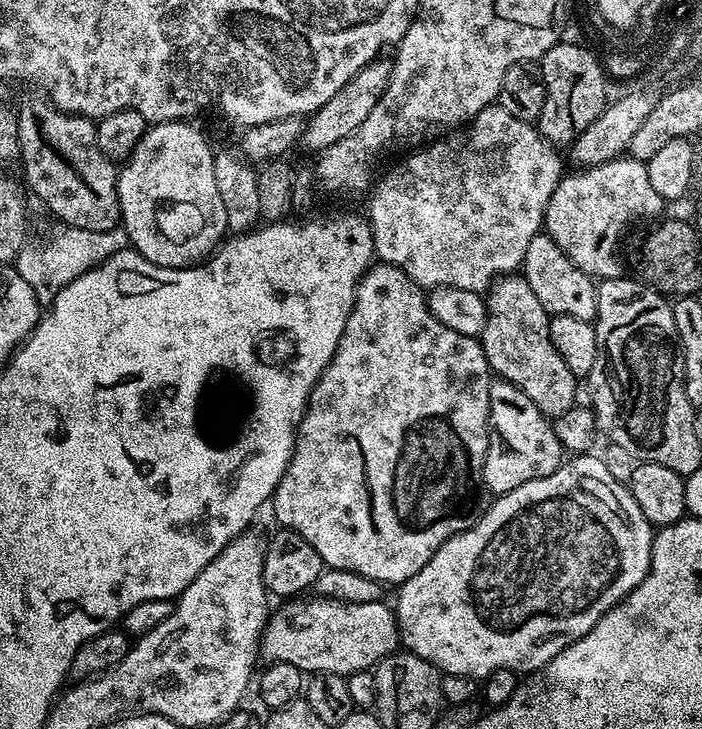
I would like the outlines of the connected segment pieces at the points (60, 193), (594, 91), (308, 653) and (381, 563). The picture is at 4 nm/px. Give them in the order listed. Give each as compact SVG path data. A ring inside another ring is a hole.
M28 90L20 100L18 117L20 121L20 154L24 160L24 176L32 192L57 216L61 225L78 227L82 230L106 231L121 223L119 194L117 192L118 168L113 161L98 150L96 124L89 117L76 116L56 107L40 90Z
M567 42L554 45L545 56L541 56L538 67L544 75L544 101L538 121L540 135L553 145L568 146L580 132L603 114L606 107L606 73L596 52L587 52L582 45Z
M292 598L280 609L269 615L268 623L260 634L260 656L268 659L268 662L277 664L289 664L305 674L325 672L326 674L338 674L347 678L355 672L366 672L375 669L382 658L392 655L401 647L400 627L396 621L395 611L384 605L383 599L374 602L362 602L361 604L345 604L343 600L330 600L327 598L315 598L316 600L304 600L308 598Z
M376 262L369 267L364 273L364 277L360 280L360 284L356 287L356 301L350 310L350 318L346 322L346 330L340 339L340 345L336 347L336 353L331 362L326 366L324 373L318 378L318 382L312 387L312 392L308 395L308 407L304 416L300 419L300 426L296 429L296 448L292 452L292 461L288 464L288 469L284 477L278 482L275 492L272 494L270 501L270 509L276 515L276 520L281 529L289 532L297 532L302 538L306 538L306 542L310 542L310 546L314 546L314 550L318 550L318 554L322 558L322 562L329 568L337 568L338 570L354 570L354 574L362 574L366 578L374 578L380 581L381 585L399 586L407 582L410 578L414 578L414 574L418 574L418 570L422 570L422 566L426 566L426 562L430 562L432 555L447 542L451 536L456 536L460 532L464 532L468 528L476 527L476 523L484 517L484 513L490 503L490 493L484 487L484 459L490 447L490 425L488 422L488 389L490 383L490 369L488 360L484 356L484 349L480 346L479 339L471 336L463 336L454 330L448 329L432 316L428 309L425 289L418 287L405 272L398 270L398 266L390 266L383 262Z

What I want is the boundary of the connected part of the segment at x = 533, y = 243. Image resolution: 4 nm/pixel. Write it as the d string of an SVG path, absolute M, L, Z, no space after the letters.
M546 234L530 238L522 265L525 282L534 290L538 302L548 311L549 317L569 316L595 321L596 318L596 285L597 281L582 271L560 247Z

